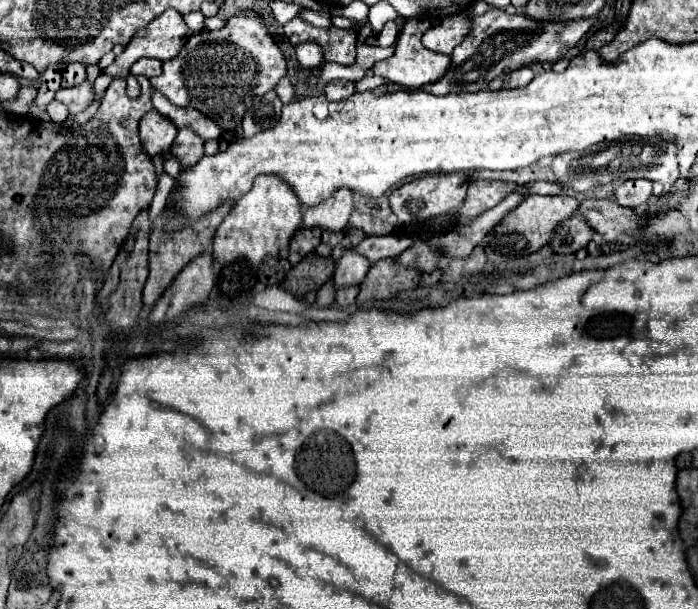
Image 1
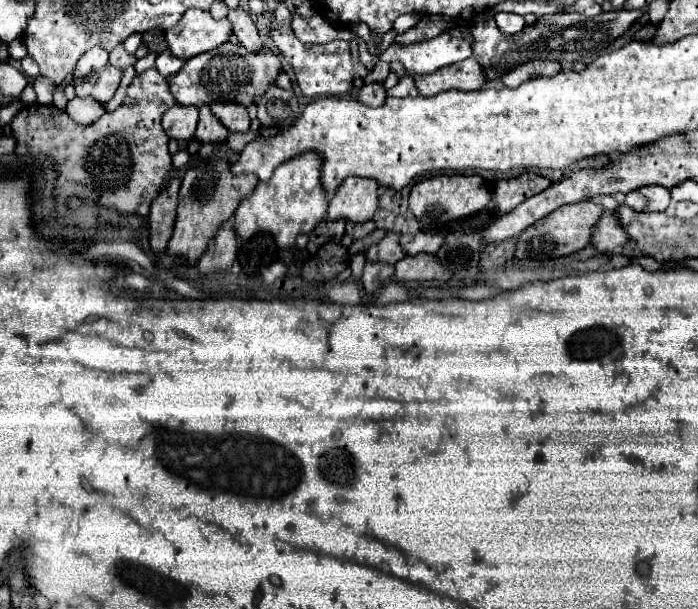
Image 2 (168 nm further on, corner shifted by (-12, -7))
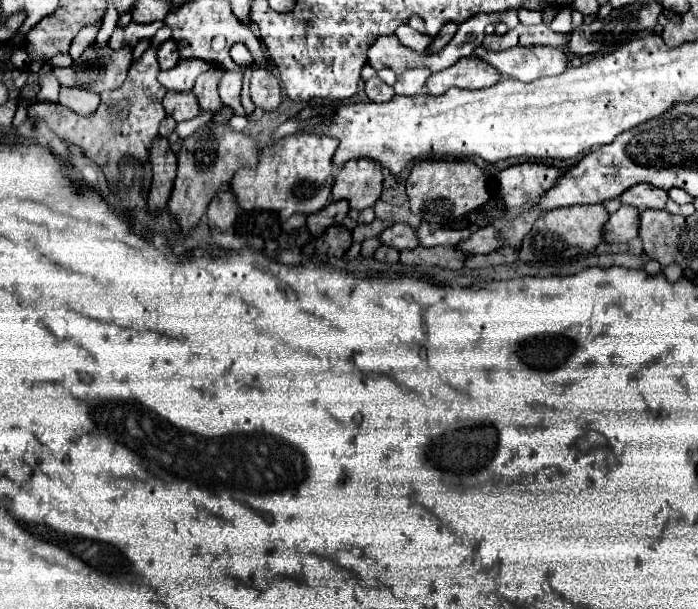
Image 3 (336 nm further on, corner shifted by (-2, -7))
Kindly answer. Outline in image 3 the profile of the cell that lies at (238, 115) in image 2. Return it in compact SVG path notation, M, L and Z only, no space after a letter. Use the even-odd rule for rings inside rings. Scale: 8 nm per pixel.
M244 67L240 71L226 71L220 81L220 99L222 105L228 105L234 109L236 115L244 115L244 109L240 105L240 89L244 79Z

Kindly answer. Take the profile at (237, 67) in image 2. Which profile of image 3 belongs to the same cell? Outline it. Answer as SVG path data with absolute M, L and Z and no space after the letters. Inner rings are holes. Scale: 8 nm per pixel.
M180 59L170 71L160 71L158 81L168 91L190 91L196 77L206 69L210 69L210 63L204 59Z

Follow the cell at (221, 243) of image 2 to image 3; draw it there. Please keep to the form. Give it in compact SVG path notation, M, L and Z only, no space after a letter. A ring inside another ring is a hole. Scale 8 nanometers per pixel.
M230 187L220 189L216 193L216 197L210 201L208 223L214 223L218 229L226 231L234 223L236 211L238 211L238 201L236 201L232 189Z

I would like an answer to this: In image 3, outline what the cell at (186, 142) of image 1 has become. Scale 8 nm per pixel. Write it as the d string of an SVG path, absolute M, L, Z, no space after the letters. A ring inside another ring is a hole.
M214 67L214 69L208 69L206 73L200 73L198 79L196 79L196 85L194 85L194 93L200 101L200 109L202 111L220 111L222 107L222 101L218 97L218 81L222 77L222 67Z

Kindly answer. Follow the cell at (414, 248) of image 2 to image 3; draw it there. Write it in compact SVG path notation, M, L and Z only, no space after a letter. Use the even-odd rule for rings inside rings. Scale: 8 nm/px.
M422 223L418 227L418 239L422 247L436 245L458 245L470 237L470 229L432 229L430 223Z

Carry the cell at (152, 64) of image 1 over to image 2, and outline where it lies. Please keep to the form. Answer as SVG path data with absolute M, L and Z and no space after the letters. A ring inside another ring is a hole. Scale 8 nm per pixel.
M168 49L162 51L162 53L156 57L156 69L162 73L162 77L172 77L172 75L176 75L182 65L184 65L184 61L176 59Z

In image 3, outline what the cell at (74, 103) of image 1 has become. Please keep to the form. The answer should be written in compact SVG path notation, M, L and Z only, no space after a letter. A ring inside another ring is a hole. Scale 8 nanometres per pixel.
M106 45L88 47L80 59L66 69L56 69L60 85L78 87L92 93L104 93L118 89L132 65L132 47L124 45L114 51Z

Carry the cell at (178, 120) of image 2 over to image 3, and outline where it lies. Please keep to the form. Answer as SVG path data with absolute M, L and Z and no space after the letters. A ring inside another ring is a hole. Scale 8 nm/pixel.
M166 93L164 97L164 109L166 115L172 115L178 123L186 121L186 119L194 119L200 113L200 105L198 99L194 97L194 93Z

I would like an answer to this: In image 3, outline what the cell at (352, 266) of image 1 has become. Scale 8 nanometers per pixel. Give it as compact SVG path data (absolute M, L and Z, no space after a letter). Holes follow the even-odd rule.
M394 223L392 227L388 227L380 235L380 239L382 239L384 245L396 247L398 251L402 251L402 249L414 249L414 247L420 245L420 241L416 237L416 229L410 227L410 225L404 225L404 223Z

